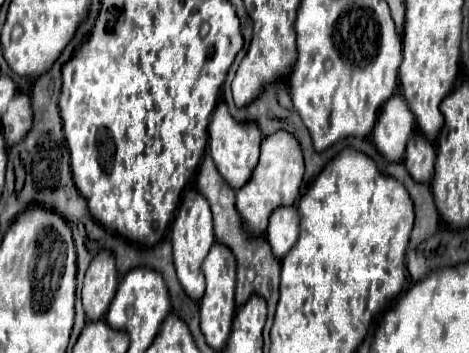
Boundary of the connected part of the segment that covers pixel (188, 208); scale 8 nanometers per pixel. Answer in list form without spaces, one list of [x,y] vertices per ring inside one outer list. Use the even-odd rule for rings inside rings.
[[[196,190],[186,192],[182,198],[182,204],[178,208],[178,214],[174,218],[174,224],[172,224],[172,250],[174,250],[174,266],[176,266],[178,280],[184,288],[184,292],[196,302],[204,296],[206,282],[204,282],[204,274],[202,274],[202,262],[208,256],[214,242],[216,240],[212,234],[212,212],[210,212],[208,200]]]

